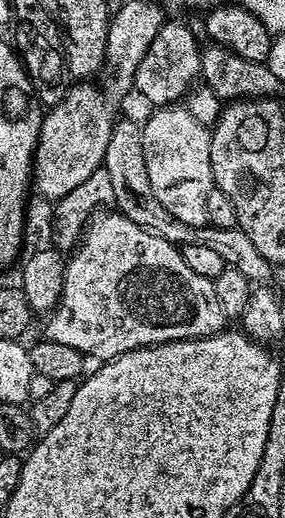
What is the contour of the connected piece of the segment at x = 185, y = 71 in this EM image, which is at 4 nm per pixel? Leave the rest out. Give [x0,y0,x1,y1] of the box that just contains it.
[133,21,201,108]

